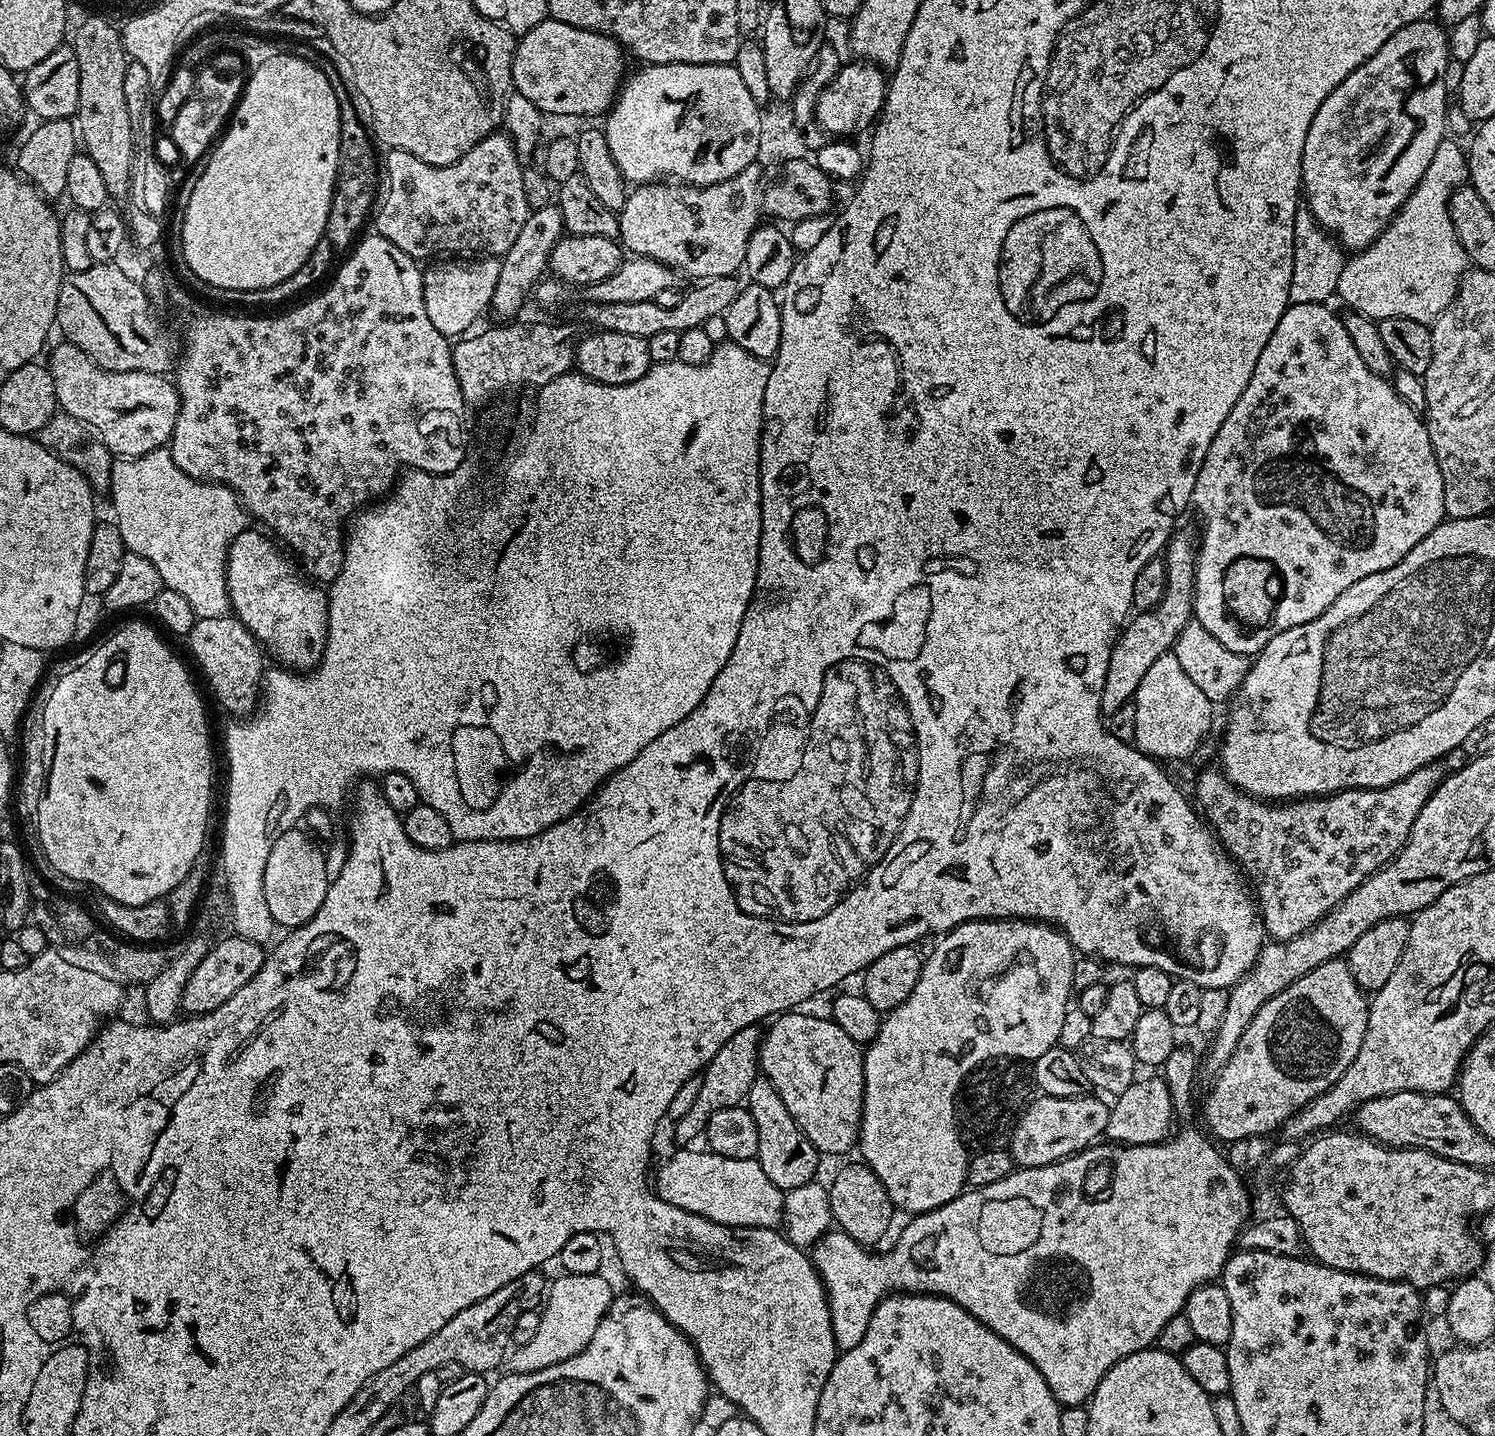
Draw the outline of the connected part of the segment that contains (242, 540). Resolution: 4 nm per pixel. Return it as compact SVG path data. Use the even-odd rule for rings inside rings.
M252 531L240 532L228 546L224 573L231 611L267 651L269 648L280 659L277 661L281 665L292 670L311 670L320 663L328 637L325 589L309 583L301 569L295 563L292 565L275 548L275 543L268 542L269 537L263 531Z

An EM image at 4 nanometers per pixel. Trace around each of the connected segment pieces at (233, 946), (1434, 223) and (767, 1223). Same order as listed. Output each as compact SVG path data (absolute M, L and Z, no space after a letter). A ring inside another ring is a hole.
M228 934L225 940L218 939L211 945L206 958L194 966L194 974L190 974L190 982L186 982L186 990L182 990L181 1009L188 1014L199 1014L202 1012L212 1012L226 998L231 998L262 970L262 962L266 955L265 945L258 942L250 942L250 938L242 938L235 934Z
M1445 138L1438 146L1430 166L1426 166L1422 182L1418 182L1410 198L1406 198L1396 217L1385 226L1380 237L1367 248L1345 259L1342 278L1338 278L1336 296L1344 299L1351 311L1360 312L1377 322L1386 318L1414 318L1414 322L1431 325L1456 297L1460 280L1470 264L1468 255L1462 250L1462 242L1458 242L1458 234L1454 234L1454 222L1450 218L1448 205L1452 193L1468 179L1468 157L1465 149L1460 149L1452 138Z
M677 1149L678 1152L674 1153L659 1170L657 1178L656 1175L654 1178L656 1195L663 1198L664 1201L670 1202L671 1205L704 1216L719 1224L734 1225L737 1228L776 1228L781 1225L781 1220L772 1220L772 1192L781 1192L781 1190L771 1180L768 1182L768 1188L764 1188L764 1184L760 1184L760 1176L764 1176L764 1180L767 1180L768 1177L756 1159L732 1159L718 1155L711 1150L694 1149ZM728 1192L736 1192L736 1196L732 1196L732 1200L728 1200Z

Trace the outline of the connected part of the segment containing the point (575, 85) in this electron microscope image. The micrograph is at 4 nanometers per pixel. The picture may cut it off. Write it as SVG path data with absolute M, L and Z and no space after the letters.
M549 18L519 37L516 53L512 56L512 82L515 91L525 95L544 114L553 112L556 116L596 116L600 112L601 115L611 108L616 93L622 87L626 76L624 56L625 49L609 36L585 28L566 26L566 22Z

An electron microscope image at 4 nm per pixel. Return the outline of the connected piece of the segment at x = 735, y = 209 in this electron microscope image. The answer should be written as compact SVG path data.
M759 163L746 166L734 178L717 184L685 184L683 182L653 182L635 185L627 193L624 207L618 212L620 232L619 243L629 248L632 256L645 256L673 268L677 274L684 272L693 276L693 281L703 282L719 276L736 276L745 267L747 243L752 231L762 220Z

